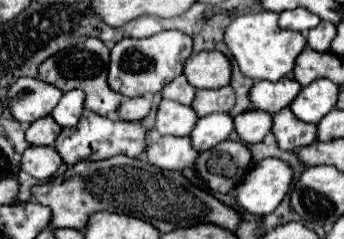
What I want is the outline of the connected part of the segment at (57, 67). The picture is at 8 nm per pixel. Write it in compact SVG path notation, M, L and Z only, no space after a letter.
M88 38L86 42L70 46L68 50L60 50L52 58L44 60L38 66L38 74L44 82L60 88L62 92L70 92L70 90L76 90L76 88L84 90L84 94L86 94L84 108L86 110L92 110L98 116L114 116L120 102L122 102L122 96L116 94L114 90L110 90L108 82L106 82L108 54L110 54L110 50L104 46L104 42L100 42L98 38Z

